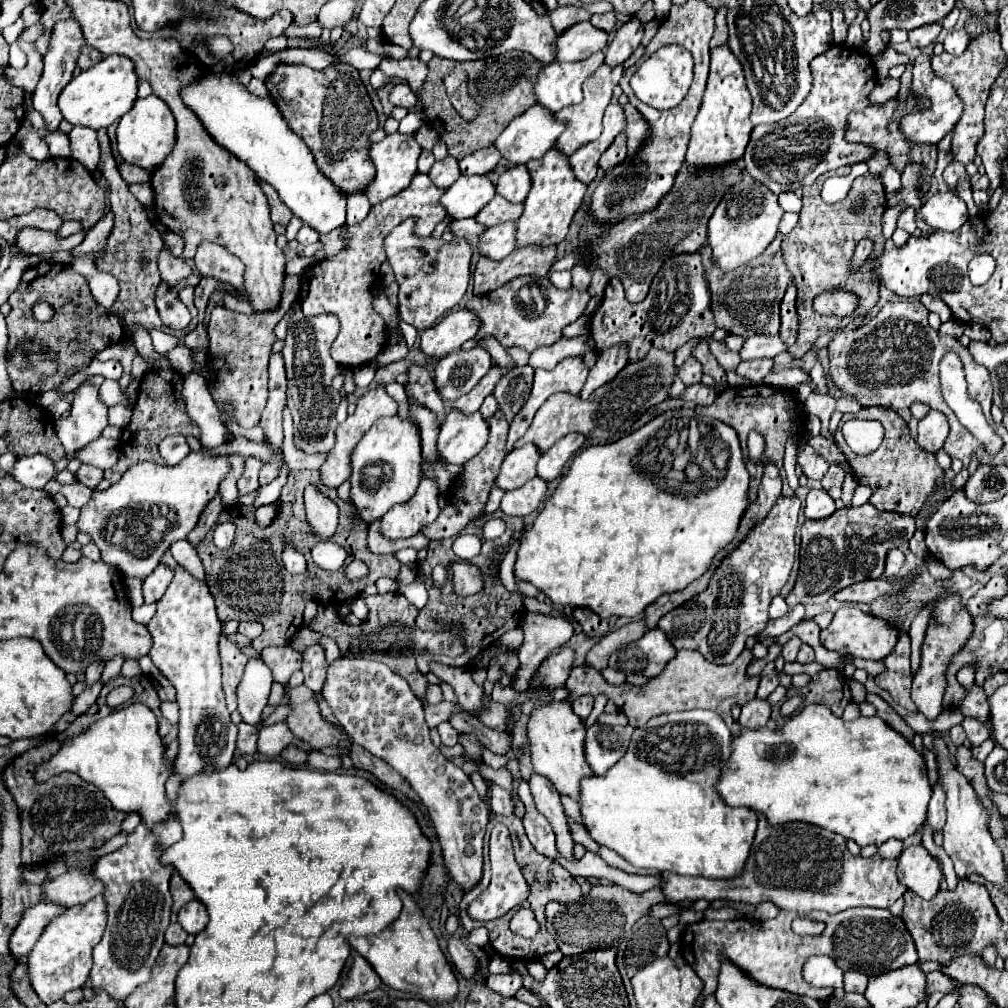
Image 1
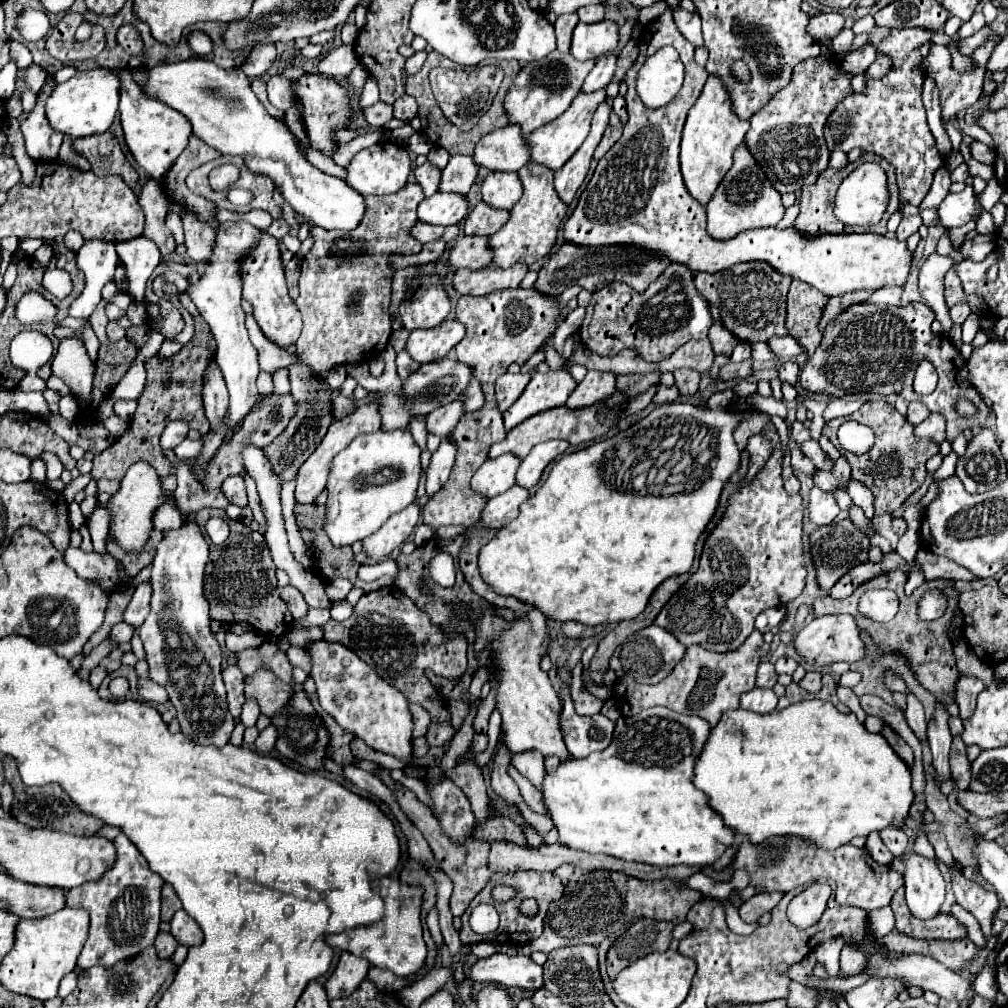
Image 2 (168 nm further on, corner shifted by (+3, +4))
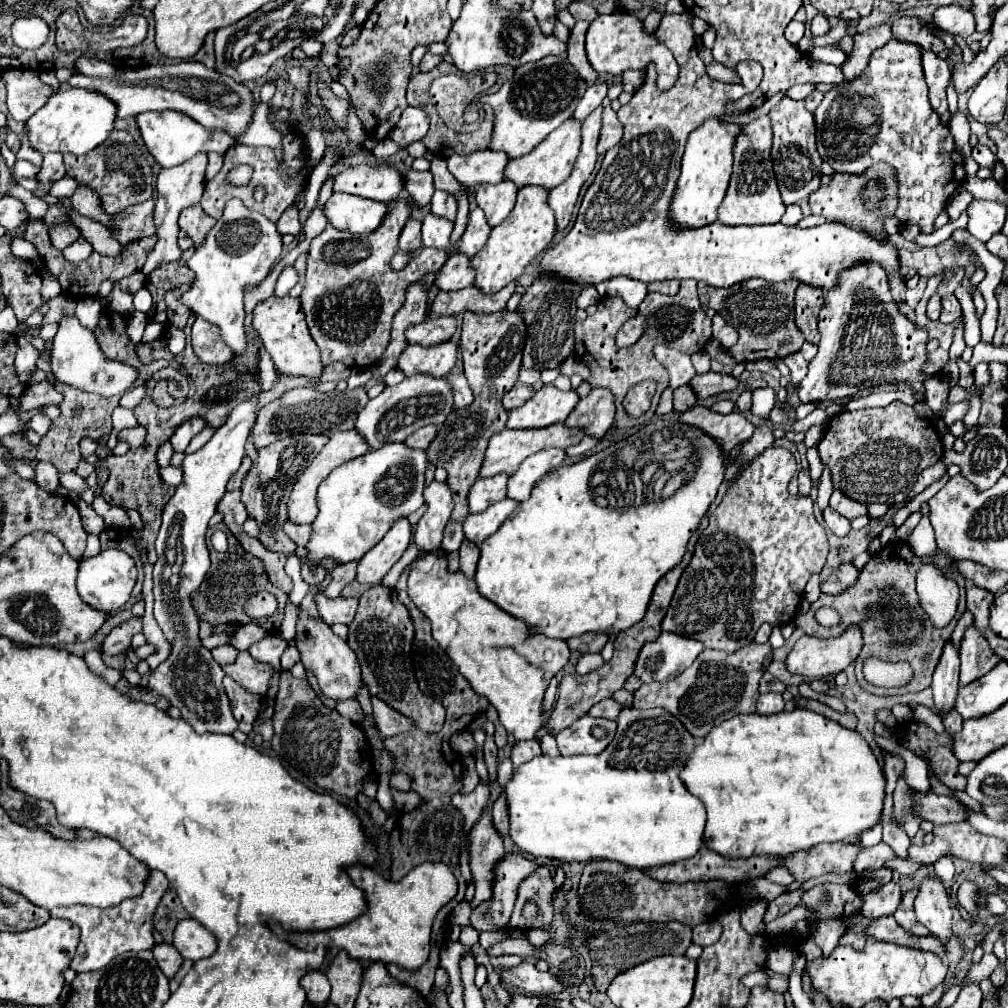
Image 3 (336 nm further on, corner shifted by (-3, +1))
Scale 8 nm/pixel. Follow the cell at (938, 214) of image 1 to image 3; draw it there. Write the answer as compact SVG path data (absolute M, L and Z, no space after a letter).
M972 199L968 209L968 225L966 229L986 243L994 233L998 233L1004 225L1006 219L1006 205L996 203L996 201L976 201Z

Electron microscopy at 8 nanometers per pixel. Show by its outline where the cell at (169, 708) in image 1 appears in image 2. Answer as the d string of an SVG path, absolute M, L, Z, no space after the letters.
M138 678L138 694L144 702L152 702L152 704L168 702L166 690L160 684L156 684L152 680L146 680L146 678Z

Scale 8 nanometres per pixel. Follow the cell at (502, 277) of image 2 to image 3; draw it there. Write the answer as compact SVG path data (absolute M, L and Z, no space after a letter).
M508 283L502 291L496 293L482 293L476 285L458 289L458 291L440 291L432 303L430 317L440 315L456 315L462 311L476 311L476 313L494 313L506 307L510 295L516 291L516 283Z

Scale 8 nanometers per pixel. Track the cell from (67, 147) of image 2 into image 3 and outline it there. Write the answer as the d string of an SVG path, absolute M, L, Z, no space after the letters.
M78 185L76 193L70 197L70 201L72 201L74 209L84 217L90 217L90 219L94 219L98 223L104 223L104 225L108 225L112 221L106 215L100 197L96 195L96 191L90 191L88 185Z

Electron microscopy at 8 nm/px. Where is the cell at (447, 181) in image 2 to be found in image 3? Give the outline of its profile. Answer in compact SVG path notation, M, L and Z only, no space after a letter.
M436 191L432 201L430 201L430 209L436 215L444 215L448 219L454 221L456 217L456 209L458 209L458 199L454 195L448 195L448 191Z

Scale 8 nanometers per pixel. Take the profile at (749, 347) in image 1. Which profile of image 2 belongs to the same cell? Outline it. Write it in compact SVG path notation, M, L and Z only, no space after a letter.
M774 336L774 338L770 338L768 346L770 346L770 350L776 354L776 358L784 358L784 360L792 360L794 356L806 352L806 350L798 344L798 340L794 340L792 336L784 336L784 338L776 338L776 336Z

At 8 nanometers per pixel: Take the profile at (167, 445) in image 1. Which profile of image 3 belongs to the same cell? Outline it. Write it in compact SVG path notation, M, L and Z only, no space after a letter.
M192 417L192 419L184 421L184 423L176 429L176 433L172 435L172 439L170 439L174 451L186 451L190 439L192 439L194 435L198 435L204 427L206 427L206 423L204 423L202 419L198 419L198 417Z

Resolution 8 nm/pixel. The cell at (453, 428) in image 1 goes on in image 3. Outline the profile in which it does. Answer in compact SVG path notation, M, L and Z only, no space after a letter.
M432 481L424 489L424 499L428 503L428 511L422 515L422 519L416 525L414 531L414 543L420 551L432 551L440 547L442 531L448 523L448 517L452 513L452 491L448 483Z

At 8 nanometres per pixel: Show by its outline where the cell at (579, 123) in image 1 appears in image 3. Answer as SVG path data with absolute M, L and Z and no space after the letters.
M570 117L556 131L552 131L552 135L548 135L540 145L536 145L530 153L526 153L518 159L512 159L506 167L506 177L504 179L514 181L518 187L544 185L548 189L554 189L556 185L566 181L570 171L572 171L572 165L574 165L576 155L580 153L580 145L582 145L582 135L580 133L582 133L582 121Z

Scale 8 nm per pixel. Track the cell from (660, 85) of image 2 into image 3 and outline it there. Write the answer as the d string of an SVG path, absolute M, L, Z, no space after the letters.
M610 13L610 15L598 15L588 27L586 33L586 55L594 71L608 73L608 75L620 75L628 69L644 69L652 59L656 59L657 86L660 91L668 91L678 81L678 63L672 55L672 51L664 47L654 35L646 35L642 31L642 21L634 17L632 13Z

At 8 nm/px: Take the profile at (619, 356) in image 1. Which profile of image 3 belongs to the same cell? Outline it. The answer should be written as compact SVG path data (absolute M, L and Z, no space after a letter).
M596 387L588 393L588 397L580 399L574 411L564 421L568 427L580 427L588 435L602 437L612 425L616 415L614 395L606 387Z

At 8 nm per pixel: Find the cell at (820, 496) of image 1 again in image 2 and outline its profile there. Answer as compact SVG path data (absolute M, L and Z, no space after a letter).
M814 486L810 492L810 504L808 504L810 520L818 526L826 526L826 524L832 524L838 514L840 514L840 506L836 504L836 498L820 490L818 486Z

